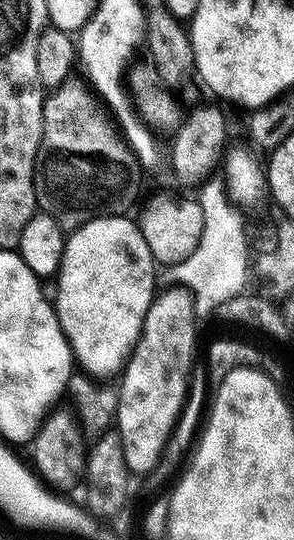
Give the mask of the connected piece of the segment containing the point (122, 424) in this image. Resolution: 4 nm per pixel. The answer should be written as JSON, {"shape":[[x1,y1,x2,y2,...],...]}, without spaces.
{"shape":[[174,286,172,288,172,290,164,291,163,294,161,291,148,308,138,342,134,345,134,350,126,359,125,367,121,371,122,386,117,387,116,429,122,438,126,469,134,476,146,474,154,465,156,467,159,465,166,442,182,414,187,391,190,388,191,371,196,365,194,345,198,342,198,334,194,331,194,321,196,321,194,297,185,287]]}

